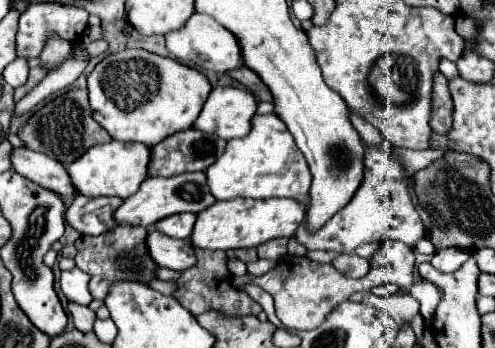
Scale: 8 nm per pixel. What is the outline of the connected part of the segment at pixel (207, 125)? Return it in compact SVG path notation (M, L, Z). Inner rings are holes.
M214 87L202 113L194 121L194 127L228 141L244 137L250 131L250 119L254 113L256 99L252 93L238 87Z

